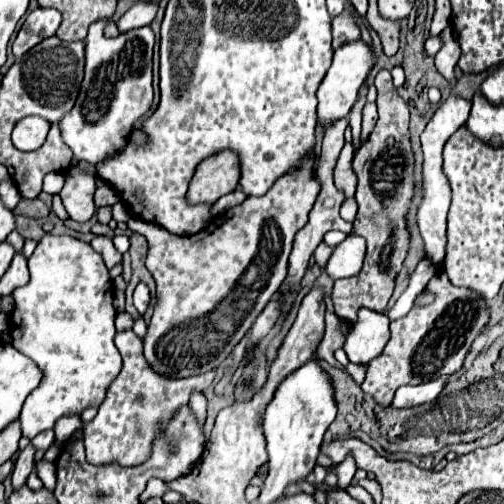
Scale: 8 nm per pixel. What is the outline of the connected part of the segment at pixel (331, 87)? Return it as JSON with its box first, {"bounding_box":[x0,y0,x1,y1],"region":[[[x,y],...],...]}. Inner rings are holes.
{"bounding_box":[317,40,375,124],"region":[[[357,40],[357,42],[347,42],[343,46],[339,46],[333,54],[333,64],[331,68],[327,70],[319,90],[317,90],[317,98],[319,98],[319,108],[317,108],[317,114],[319,114],[319,122],[327,124],[327,122],[333,122],[333,120],[339,120],[343,116],[349,114],[351,106],[355,104],[357,100],[357,92],[359,88],[363,86],[365,78],[369,76],[371,68],[375,66],[375,52],[369,44],[365,44],[363,40]]]}

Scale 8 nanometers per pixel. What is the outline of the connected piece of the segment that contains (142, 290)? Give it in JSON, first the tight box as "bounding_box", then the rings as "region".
{"bounding_box":[133,284,149,314],"region":[[[137,284],[135,292],[133,292],[133,302],[135,302],[137,312],[145,314],[145,310],[149,306],[149,288],[147,288],[147,284]]]}

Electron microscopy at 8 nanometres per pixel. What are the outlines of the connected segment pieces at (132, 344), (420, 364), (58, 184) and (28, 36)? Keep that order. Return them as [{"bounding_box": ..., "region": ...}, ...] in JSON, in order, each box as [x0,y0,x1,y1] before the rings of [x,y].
[{"bounding_box":[55,330,215,466],"region":[[[123,330],[115,334],[115,346],[123,356],[123,368],[119,376],[109,384],[107,396],[99,406],[97,416],[83,424],[79,416],[63,416],[55,424],[55,442],[63,444],[75,434],[75,428],[83,432],[87,460],[91,464],[119,462],[121,466],[137,466],[149,458],[151,442],[155,438],[155,424],[163,430],[169,418],[177,412],[179,406],[189,402],[193,390],[205,390],[213,378],[215,370],[191,378],[167,378],[157,374],[143,356],[143,342],[133,330]]]},{"bounding_box":[361,270,489,406],"region":[[[439,270],[427,284],[427,292],[435,298],[431,304],[415,304],[407,316],[391,322],[391,338],[383,354],[371,360],[365,380],[361,384],[363,392],[371,394],[381,406],[391,406],[395,390],[403,384],[417,384],[423,380],[451,376],[455,374],[471,350],[473,340],[489,322],[489,308],[471,288],[457,288],[447,280],[447,274]]]},{"bounding_box":[43,172,65,196],"region":[[[51,172],[51,174],[47,174],[45,180],[43,180],[43,192],[51,194],[51,196],[53,196],[53,194],[59,194],[61,188],[63,188],[63,182],[65,182],[65,178],[63,178],[61,172]]]},{"bounding_box":[13,8,61,58],"region":[[[37,8],[33,10],[21,30],[17,32],[15,40],[13,40],[13,54],[15,58],[21,58],[27,50],[31,50],[33,46],[37,46],[41,40],[55,36],[57,28],[61,24],[61,14],[53,8]]]}]

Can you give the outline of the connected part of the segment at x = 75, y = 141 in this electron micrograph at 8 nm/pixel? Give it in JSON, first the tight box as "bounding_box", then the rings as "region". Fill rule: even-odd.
{"bounding_box":[59,22,153,164],"region":[[[103,22],[89,26],[85,38],[85,78],[73,110],[59,124],[75,160],[97,164],[109,154],[123,150],[133,124],[151,108],[153,40],[149,26],[139,28],[139,40],[107,40],[103,36]]]}

